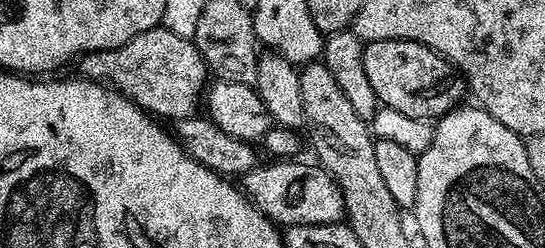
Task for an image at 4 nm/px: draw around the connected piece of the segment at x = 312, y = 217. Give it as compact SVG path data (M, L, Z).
M267 161L243 177L243 190L266 217L282 228L299 225L340 223L345 219L345 202L337 182L320 166L297 161Z

